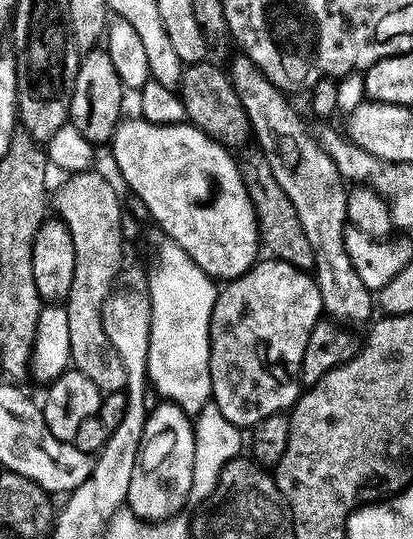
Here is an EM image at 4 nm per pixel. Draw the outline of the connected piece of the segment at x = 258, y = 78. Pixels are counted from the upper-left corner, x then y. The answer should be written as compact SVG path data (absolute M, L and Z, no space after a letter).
M239 53L232 61L231 67L228 66L227 74L234 85L234 91L245 109L247 120L250 121L250 134L252 135L256 146L266 157L271 173L277 180L281 190L289 201L293 203L297 217L303 233L309 240L313 248L314 265L313 278L318 285L318 292L321 293L321 301L324 312L336 322L354 327L363 322L366 324L374 314L375 303L372 290L368 289L357 275L357 271L352 267L352 263L344 249L344 229L347 226L347 196L348 190L343 178L340 177L340 171L336 163L332 161L326 150L320 146L316 136L310 135L303 125L302 119L293 109L288 99L278 87L272 85L263 74L256 69L250 58Z

